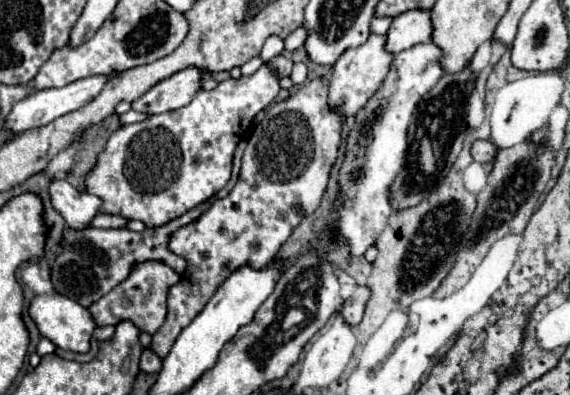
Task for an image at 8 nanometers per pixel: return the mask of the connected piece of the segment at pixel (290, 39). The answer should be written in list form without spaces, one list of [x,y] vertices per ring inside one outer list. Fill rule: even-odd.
[[[298,27],[296,31],[292,31],[292,33],[284,39],[284,49],[286,49],[286,51],[294,51],[294,49],[302,47],[304,41],[306,41],[306,31],[304,31],[304,27]]]

